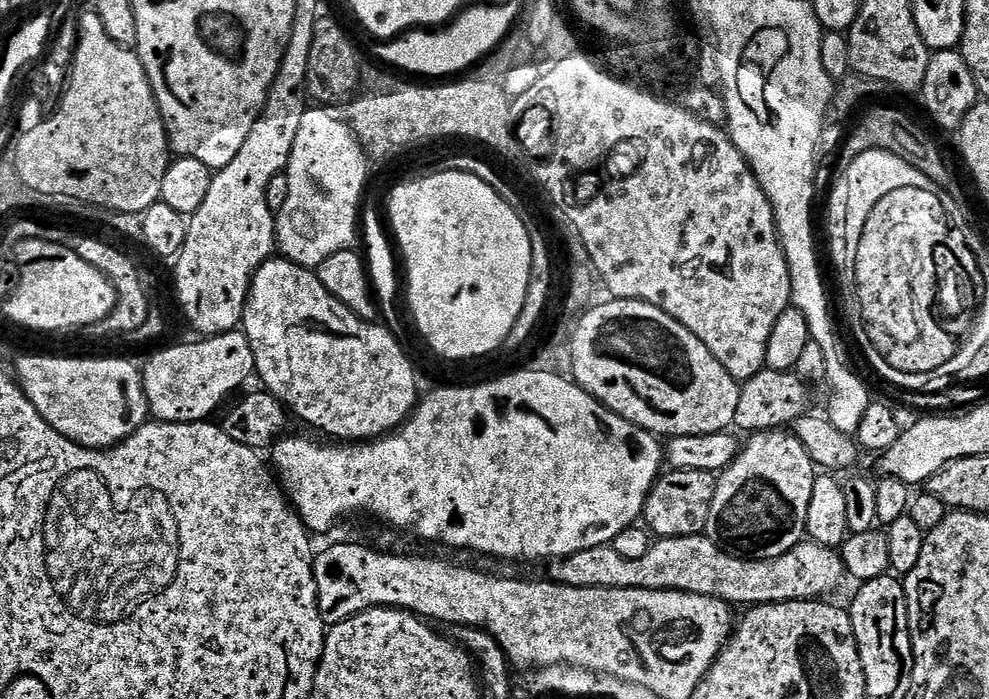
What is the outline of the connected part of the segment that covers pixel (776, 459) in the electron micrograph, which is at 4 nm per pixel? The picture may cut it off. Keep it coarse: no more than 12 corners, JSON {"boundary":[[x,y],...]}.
{"boundary":[[757,432],[726,476],[724,536],[753,560],[805,543],[818,469]]}

